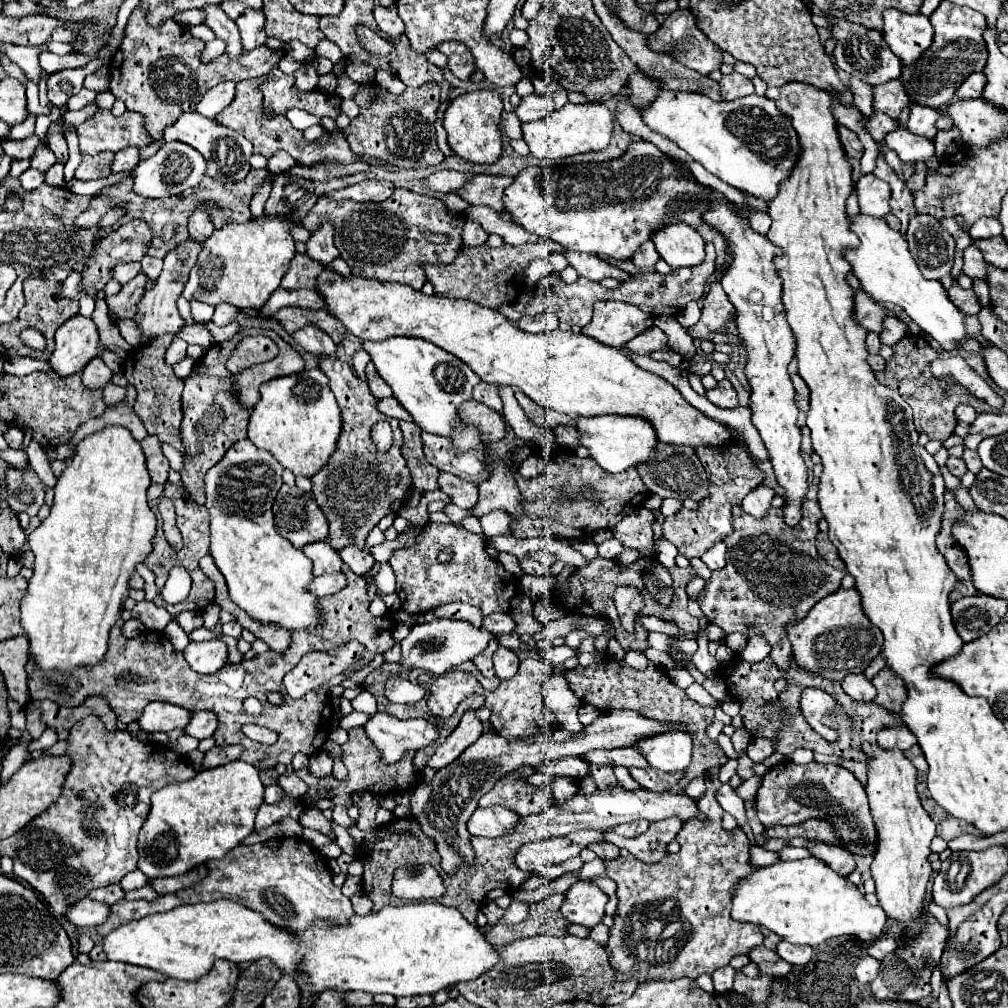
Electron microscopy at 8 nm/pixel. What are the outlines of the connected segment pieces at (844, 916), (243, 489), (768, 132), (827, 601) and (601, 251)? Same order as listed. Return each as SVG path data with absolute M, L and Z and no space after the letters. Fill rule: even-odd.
M819 858L777 862L743 878L733 892L731 916L769 928L793 944L819 946L825 940L849 934L859 940L875 940L883 934L887 916L883 908L871 906L855 886L827 868Z
M251 440L235 442L223 460L205 474L205 492L211 514L209 554L227 580L231 600L253 620L275 624L289 632L321 628L323 616L319 598L307 590L311 580L311 560L277 534L271 504L283 486L283 466L267 450L255 448Z
M661 90L641 116L651 130L673 140L711 174L763 200L777 194L779 182L789 176L799 156L799 140L789 118L765 96L749 94L733 102L715 102L703 94Z
M839 588L831 596L823 598L819 604L815 604L815 608L811 608L805 620L787 626L787 634L799 668L839 682L849 674L863 672L871 664L871 660L881 654L883 648L883 636L879 628L875 628L871 620L867 620L859 592L855 588Z
M633 140L627 152L619 158L595 162L595 164L561 164L561 166L527 166L515 182L503 192L503 202L513 220L529 232L537 232L543 238L563 244L575 252L587 252L595 256L609 256L615 260L631 260L639 246L671 222L685 222L691 228L705 224L703 212L709 208L711 198L725 198L715 188L709 188L691 174L683 174L677 164L647 140Z

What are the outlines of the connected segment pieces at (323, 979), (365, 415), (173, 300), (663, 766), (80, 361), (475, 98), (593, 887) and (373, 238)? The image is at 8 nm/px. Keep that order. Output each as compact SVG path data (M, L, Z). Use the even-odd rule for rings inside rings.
M215 900L209 904L187 904L179 906L169 912L159 912L145 916L141 920L131 920L113 928L111 934L103 938L103 950L107 960L127 962L135 966L153 968L163 972L165 976L177 980L199 980L205 976L215 960L223 958L229 962L255 962L259 958L271 958L279 970L287 972L289 976L299 982L299 972L309 974L309 982L301 986L301 1000L311 992L323 992L329 988L335 990L363 990L369 994L383 994L389 992L397 998L401 996L417 996L417 994L435 994L441 990L449 990L459 982L475 980L487 974L499 962L499 948L487 940L477 924L467 922L457 908L435 904L435 902L419 902L419 904L405 904L405 906L385 906L381 912L371 912L369 916L353 916L349 926L325 924L315 922L311 930L303 934L303 940L295 938L287 930L279 930L273 924L265 922L259 912L253 912L237 902L231 900Z
M323 358L319 366L331 380L331 390L337 396L341 414L343 414L343 434L339 448L329 458L329 464L323 466L313 480L313 496L323 510L329 522L329 544L335 550L341 550L347 544L363 548L367 534L375 524L393 510L399 510L405 502L405 492L411 488L411 476L407 464L401 456L401 428L399 420L389 418L377 410L377 400L371 396L367 384L355 376L347 360L341 358ZM379 420L387 420L393 430L393 446L387 452L377 452L371 444L369 432L371 426Z
M187 238L183 244L177 244L173 250L167 252L163 272L155 280L153 288L147 290L145 296L141 298L139 310L137 310L137 316L135 316L135 322L139 324L139 328L141 328L141 332L145 336L173 334L173 332L177 332L183 326L183 318L179 316L179 310L177 310L177 298L183 292L183 286L187 282L187 276L189 276L191 268L195 266L195 258L197 258L199 250L201 250L201 242L197 242L193 238Z
M665 732L641 740L635 748L645 754L653 768L663 772L683 772L693 760L693 740L685 732Z
M75 314L55 332L55 350L49 358L55 372L61 376L75 374L85 368L85 364L97 356L99 332L91 318Z
M493 90L469 92L453 98L449 108L445 110L445 120L443 120L443 128L447 130L447 142L453 154L473 164L497 162L503 152L503 134L499 128L501 112L503 112L503 102L499 98L499 92Z
M581 880L581 882L575 882L565 892L565 902L561 906L561 912L573 924L593 928L605 918L607 902L609 902L609 896L597 884Z
M397 188L389 200L379 204L331 200L329 196L321 196L305 214L301 224L307 230L313 230L313 222L323 220L333 222L335 246L341 258L345 258L351 266L353 274L409 284L415 290L421 290L425 284L425 272L421 270L421 264L435 260L435 246L427 240L427 234L461 238L465 224L465 218L457 212L451 212L443 200L405 188Z

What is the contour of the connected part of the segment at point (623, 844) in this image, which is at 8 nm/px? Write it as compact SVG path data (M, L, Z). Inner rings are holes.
M675 816L671 820L659 820L651 824L649 830L637 838L623 838L623 836L617 836L613 830L607 830L605 840L619 848L627 848L633 856L637 856L643 862L659 862L665 856L665 846L671 840L675 840L681 826L683 822L677 820Z

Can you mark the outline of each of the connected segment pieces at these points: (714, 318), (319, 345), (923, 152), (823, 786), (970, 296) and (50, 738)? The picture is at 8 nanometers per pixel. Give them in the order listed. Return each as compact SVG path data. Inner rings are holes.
M719 276L703 298L703 310L701 310L699 322L687 328L687 334L693 340L703 340L709 334L715 334L721 328L725 328L729 320L735 320L735 308L731 308L731 300L727 300L727 294L721 288L721 276Z
M303 328L293 334L293 338L315 356L337 356L337 344L323 334L319 328Z
M897 128L885 136L889 148L893 148L903 162L925 162L935 156L935 142L925 136L915 136L907 128Z
M787 760L769 768L757 790L755 810L759 822L765 828L801 824L803 820L809 820L813 814L833 814L835 822L841 822L843 816L847 818L847 840L861 840L863 846L873 846L875 842L875 826L869 814L869 800L863 784L855 776L851 776L849 770L835 764L809 762L799 766Z
M953 284L953 286L947 290L947 294L949 294L951 302L953 302L961 312L965 312L965 314L969 314L969 316L979 314L981 304L979 304L979 300L977 300L977 296L975 296L973 290L963 290L961 286Z
M48 728L42 734L42 736L31 743L29 746L29 751L33 752L39 749L47 749L53 746L55 743L58 742L58 735L54 728Z

